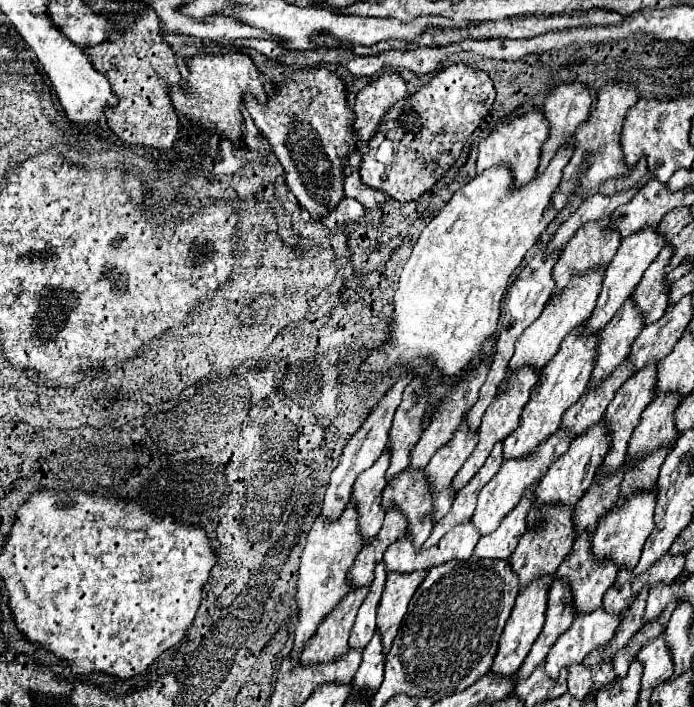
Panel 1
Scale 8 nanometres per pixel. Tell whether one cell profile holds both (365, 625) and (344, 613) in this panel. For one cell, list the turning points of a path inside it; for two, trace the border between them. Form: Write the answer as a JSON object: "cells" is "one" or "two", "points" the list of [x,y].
{"cells":"two","points":[[349,649],[348,641],[351,628],[355,623],[357,612],[361,604],[363,604],[363,600],[369,593],[369,587]]}

